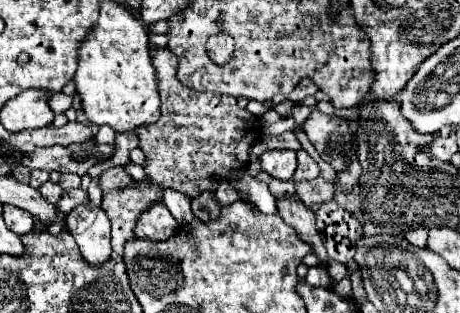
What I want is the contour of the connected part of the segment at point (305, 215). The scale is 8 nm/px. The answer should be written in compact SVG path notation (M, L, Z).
M280 198L278 200L278 214L282 216L282 220L286 220L286 224L290 224L298 232L298 236L306 244L312 246L312 252L320 258L318 266L326 270L328 268L328 262L326 262L328 254L326 254L326 248L316 232L316 226L314 226L316 214L310 208L306 208L300 200L294 200L294 198Z

